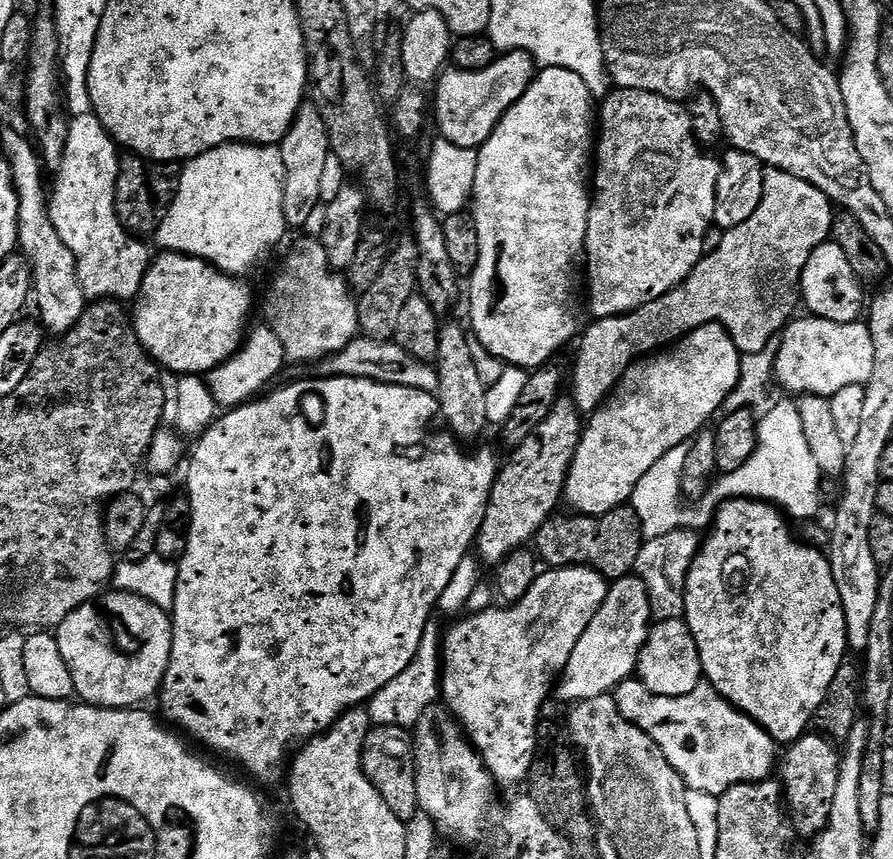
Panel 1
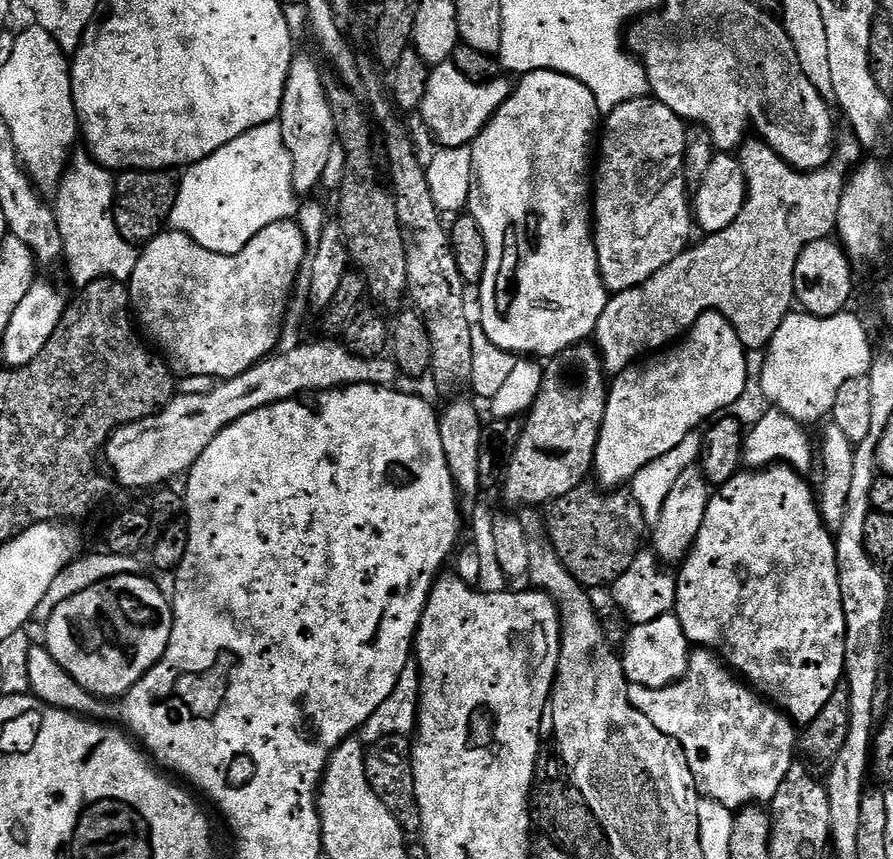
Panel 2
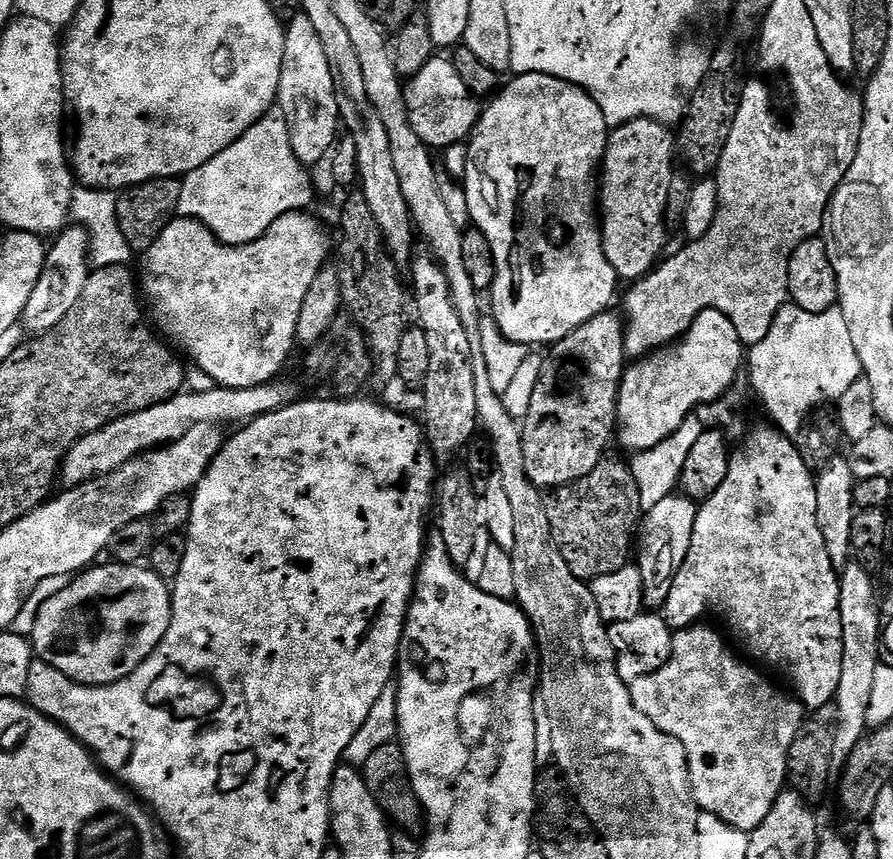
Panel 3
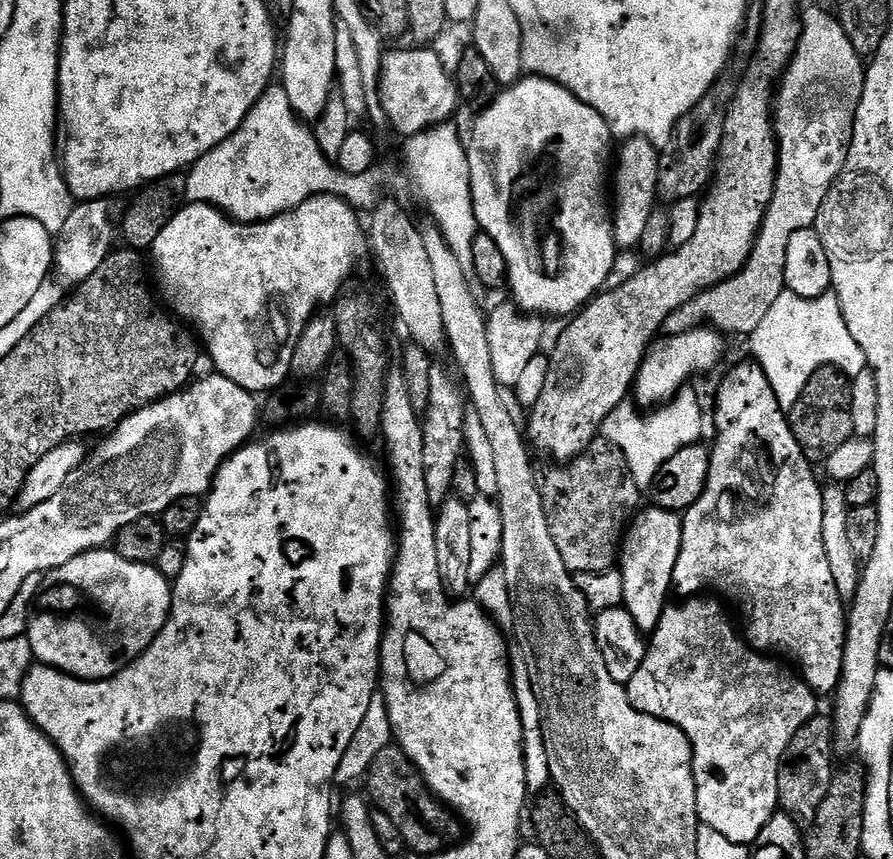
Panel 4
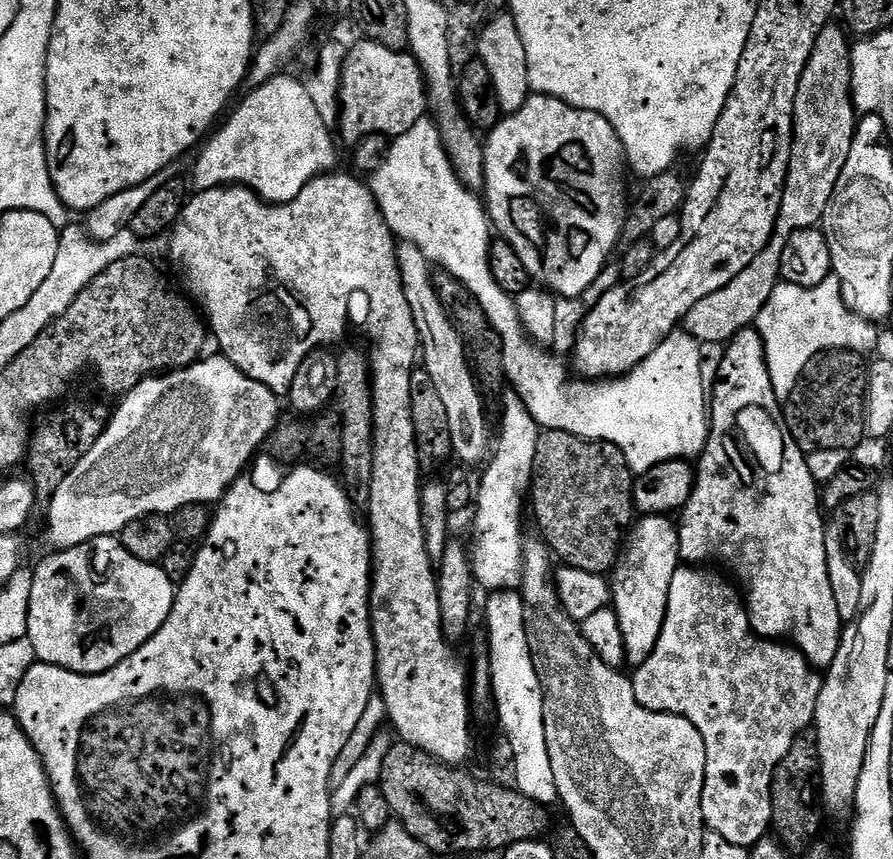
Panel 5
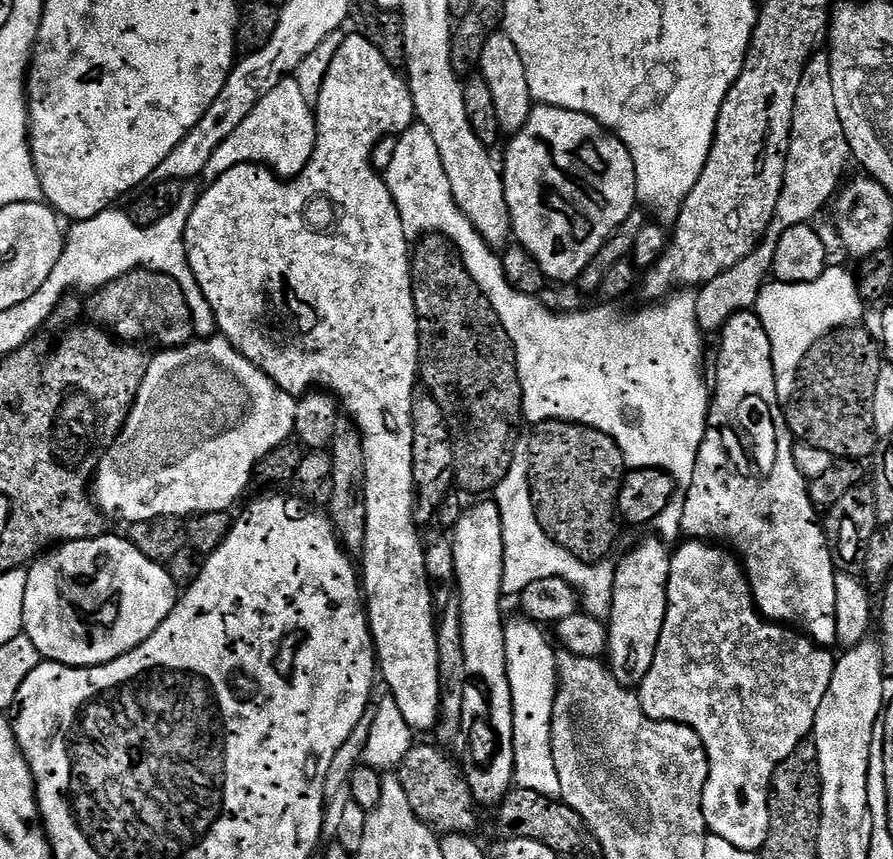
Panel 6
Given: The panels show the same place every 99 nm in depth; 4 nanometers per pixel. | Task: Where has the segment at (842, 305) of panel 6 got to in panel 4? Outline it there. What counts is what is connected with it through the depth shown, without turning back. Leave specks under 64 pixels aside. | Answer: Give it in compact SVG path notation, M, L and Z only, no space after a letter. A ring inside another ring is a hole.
M785 290L778 302L770 306L758 330L752 332L750 343L756 355L753 356L755 361L766 374L774 394L781 402L799 400L804 385L810 382L819 368L831 366L845 376L855 378L866 371L868 366L862 346L854 340L854 334L850 334L846 326L846 318L835 294L802 298Z

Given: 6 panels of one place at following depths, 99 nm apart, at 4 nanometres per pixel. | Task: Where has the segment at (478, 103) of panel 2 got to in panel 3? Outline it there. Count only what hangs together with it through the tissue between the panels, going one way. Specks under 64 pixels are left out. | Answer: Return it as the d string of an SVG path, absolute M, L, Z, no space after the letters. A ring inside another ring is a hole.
M433 55L411 79L407 81L404 90L406 110L411 115L410 126L414 126L414 134L422 138L422 142L429 146L442 144L448 146L460 132L460 128L467 126L466 119L460 116L460 104L468 99L466 82L458 78L458 70L451 59L443 60L443 55Z

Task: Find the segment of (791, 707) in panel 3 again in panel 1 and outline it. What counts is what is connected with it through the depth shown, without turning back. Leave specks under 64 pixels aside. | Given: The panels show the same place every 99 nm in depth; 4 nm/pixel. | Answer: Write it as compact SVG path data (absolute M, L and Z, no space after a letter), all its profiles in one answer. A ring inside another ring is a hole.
M635 679L625 680L623 684L618 685L614 690L614 695L618 710L631 724L639 724L643 732L650 734L650 738L654 738L662 754L666 754L670 766L674 766L674 770L683 778L689 789L702 791L718 798L726 790L730 790L730 786L769 779L777 767L778 745L770 738L767 730L762 725L754 723L745 712L739 712L733 704L723 700L707 682L701 682L697 688L685 696L663 697L664 712L658 713L657 716L651 716L648 712L640 716L642 688Z

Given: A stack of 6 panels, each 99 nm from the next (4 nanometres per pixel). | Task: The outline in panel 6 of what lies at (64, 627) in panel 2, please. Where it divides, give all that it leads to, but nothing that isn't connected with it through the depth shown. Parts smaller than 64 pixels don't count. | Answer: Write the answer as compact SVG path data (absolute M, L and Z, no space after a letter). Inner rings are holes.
M105 534L95 536L93 540L67 541L33 560L27 569L27 573L25 605L22 607L23 635L28 636L30 642L34 642L34 646L38 646L41 657L45 661L54 664L65 664L71 668L93 668L99 664L109 664L114 658L134 650L139 644L146 642L146 638L150 638L150 634L154 634L154 630L158 630L158 626L162 626L162 622L170 615L178 599L176 583L170 578L167 567L151 561L150 558L142 554L142 551L135 548L130 539L125 538L123 535L120 537Z

